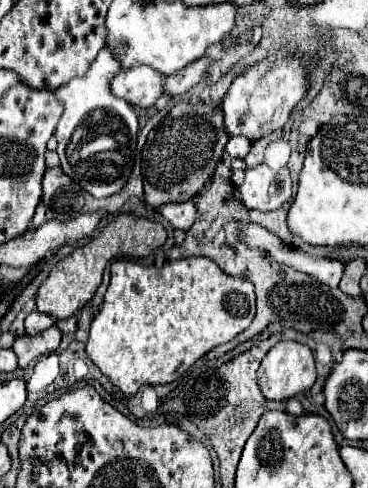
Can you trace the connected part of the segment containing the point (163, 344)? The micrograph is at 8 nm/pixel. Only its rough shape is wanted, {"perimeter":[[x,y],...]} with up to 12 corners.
{"perimeter":[[207,256],[127,258],[85,350],[127,396],[255,316]]}

